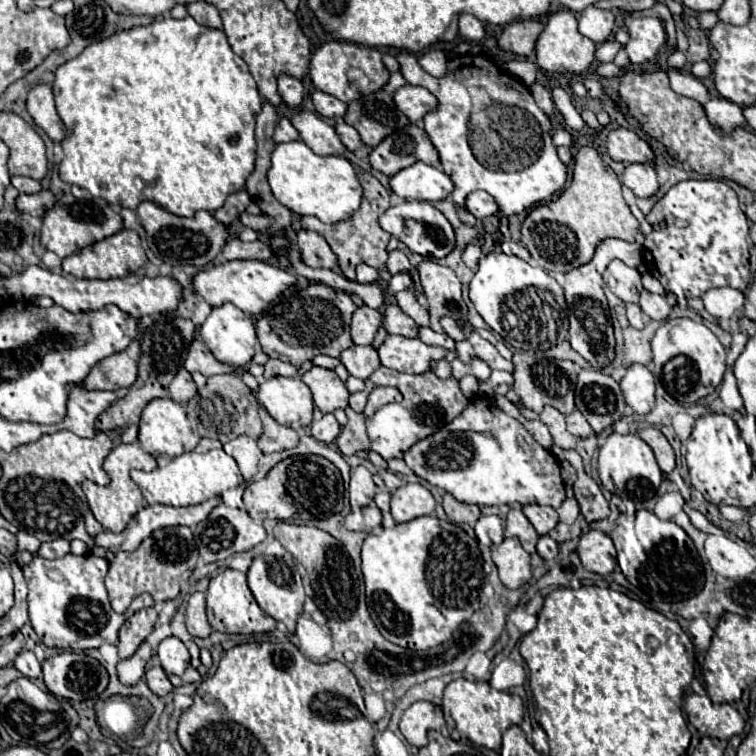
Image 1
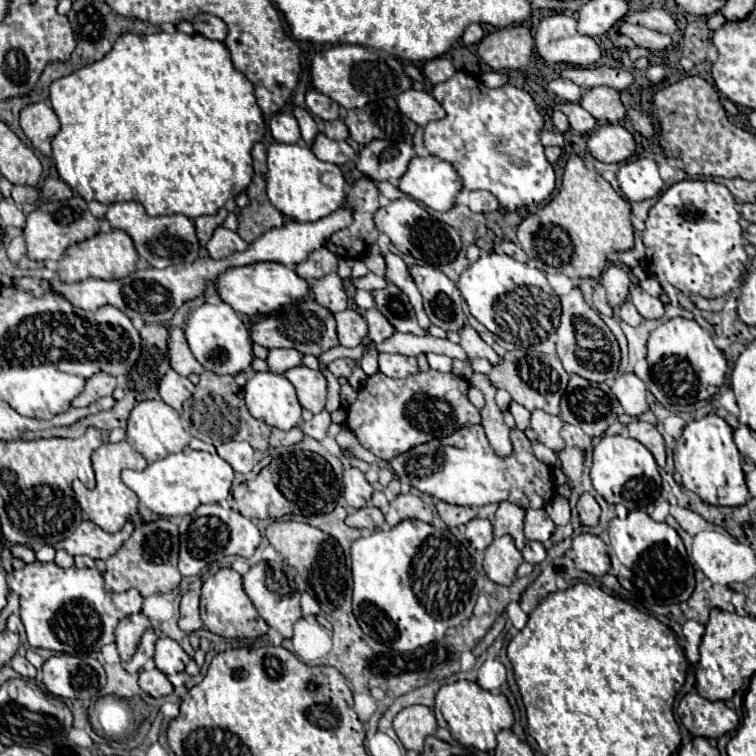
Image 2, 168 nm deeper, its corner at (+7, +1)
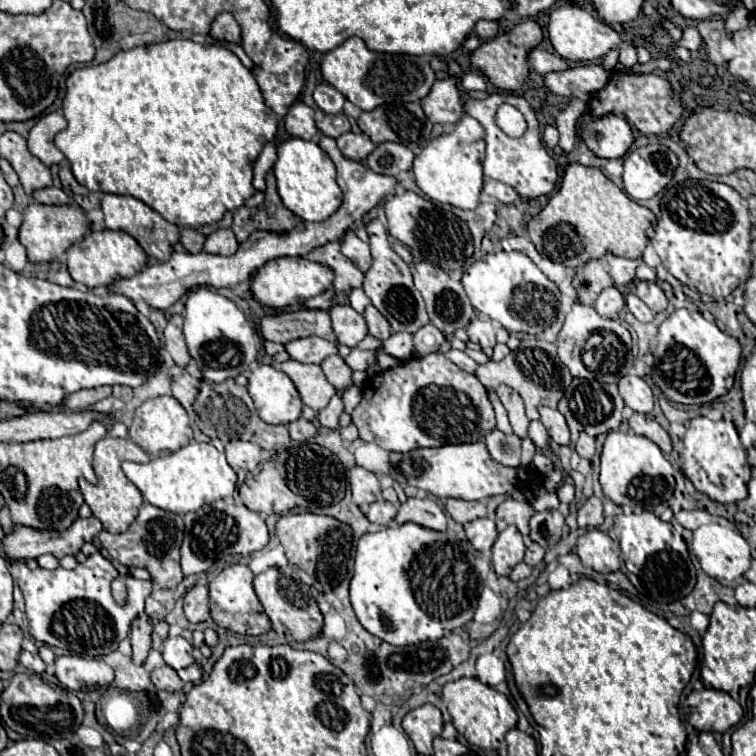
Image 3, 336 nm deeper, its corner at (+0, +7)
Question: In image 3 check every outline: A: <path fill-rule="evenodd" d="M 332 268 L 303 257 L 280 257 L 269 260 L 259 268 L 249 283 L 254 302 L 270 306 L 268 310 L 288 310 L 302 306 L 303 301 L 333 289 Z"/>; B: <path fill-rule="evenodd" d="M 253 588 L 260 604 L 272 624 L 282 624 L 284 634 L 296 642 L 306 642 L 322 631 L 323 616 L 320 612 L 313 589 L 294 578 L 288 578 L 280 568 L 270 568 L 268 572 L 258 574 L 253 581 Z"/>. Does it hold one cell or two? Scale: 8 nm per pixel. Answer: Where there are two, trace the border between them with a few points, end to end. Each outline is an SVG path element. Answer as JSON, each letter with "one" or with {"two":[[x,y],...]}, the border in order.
{"A":"one","B":"one"}

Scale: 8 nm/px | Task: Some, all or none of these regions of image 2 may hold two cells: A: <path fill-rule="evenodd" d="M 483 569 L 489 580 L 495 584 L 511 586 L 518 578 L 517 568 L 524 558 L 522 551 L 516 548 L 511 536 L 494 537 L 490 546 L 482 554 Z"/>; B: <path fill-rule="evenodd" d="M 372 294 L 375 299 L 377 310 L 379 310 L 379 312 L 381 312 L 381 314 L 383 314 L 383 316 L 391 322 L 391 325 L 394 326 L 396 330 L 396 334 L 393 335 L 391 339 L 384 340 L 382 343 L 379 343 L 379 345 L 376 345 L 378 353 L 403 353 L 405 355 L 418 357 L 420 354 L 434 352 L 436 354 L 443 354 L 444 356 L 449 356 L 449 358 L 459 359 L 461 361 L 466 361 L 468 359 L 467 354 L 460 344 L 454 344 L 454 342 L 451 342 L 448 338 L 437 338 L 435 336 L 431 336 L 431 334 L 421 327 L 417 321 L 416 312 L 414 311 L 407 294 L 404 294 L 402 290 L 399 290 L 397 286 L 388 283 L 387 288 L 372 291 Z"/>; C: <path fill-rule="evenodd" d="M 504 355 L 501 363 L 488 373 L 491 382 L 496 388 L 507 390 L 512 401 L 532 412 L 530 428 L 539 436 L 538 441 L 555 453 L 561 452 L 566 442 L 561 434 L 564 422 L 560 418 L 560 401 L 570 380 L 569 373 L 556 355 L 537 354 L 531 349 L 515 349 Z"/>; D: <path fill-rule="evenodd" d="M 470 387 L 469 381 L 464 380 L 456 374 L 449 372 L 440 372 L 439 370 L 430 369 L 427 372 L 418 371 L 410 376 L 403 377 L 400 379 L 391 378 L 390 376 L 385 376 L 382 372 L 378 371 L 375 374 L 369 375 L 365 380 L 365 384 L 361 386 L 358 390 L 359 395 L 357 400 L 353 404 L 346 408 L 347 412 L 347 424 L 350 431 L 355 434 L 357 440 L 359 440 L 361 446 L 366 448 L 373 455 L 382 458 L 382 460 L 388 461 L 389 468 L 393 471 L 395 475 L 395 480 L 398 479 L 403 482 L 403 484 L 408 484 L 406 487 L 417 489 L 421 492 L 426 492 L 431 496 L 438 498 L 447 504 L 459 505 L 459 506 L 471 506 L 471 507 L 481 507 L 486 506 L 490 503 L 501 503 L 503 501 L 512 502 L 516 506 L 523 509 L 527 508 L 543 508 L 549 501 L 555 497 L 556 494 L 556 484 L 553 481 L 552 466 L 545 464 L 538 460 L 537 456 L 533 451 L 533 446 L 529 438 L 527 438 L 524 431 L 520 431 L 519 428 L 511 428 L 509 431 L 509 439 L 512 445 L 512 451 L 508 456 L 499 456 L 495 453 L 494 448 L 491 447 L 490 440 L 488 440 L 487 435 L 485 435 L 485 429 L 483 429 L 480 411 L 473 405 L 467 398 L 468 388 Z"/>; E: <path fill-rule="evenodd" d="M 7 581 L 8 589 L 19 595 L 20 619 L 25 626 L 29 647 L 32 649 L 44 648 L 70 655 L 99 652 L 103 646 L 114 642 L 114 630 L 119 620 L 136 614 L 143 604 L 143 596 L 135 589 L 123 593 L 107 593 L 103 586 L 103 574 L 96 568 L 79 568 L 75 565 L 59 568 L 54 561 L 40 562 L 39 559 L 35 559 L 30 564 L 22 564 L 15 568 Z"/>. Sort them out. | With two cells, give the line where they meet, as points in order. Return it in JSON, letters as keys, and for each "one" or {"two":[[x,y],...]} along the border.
{"A":"one","B":{"two":[[396,333],[405,332],[414,335],[424,335],[427,333]]},"C":{"two":[[532,412],[540,408],[559,415]]},"D":{"two":[[480,423],[464,424],[445,436],[414,445],[388,461]]},"E":"one"}

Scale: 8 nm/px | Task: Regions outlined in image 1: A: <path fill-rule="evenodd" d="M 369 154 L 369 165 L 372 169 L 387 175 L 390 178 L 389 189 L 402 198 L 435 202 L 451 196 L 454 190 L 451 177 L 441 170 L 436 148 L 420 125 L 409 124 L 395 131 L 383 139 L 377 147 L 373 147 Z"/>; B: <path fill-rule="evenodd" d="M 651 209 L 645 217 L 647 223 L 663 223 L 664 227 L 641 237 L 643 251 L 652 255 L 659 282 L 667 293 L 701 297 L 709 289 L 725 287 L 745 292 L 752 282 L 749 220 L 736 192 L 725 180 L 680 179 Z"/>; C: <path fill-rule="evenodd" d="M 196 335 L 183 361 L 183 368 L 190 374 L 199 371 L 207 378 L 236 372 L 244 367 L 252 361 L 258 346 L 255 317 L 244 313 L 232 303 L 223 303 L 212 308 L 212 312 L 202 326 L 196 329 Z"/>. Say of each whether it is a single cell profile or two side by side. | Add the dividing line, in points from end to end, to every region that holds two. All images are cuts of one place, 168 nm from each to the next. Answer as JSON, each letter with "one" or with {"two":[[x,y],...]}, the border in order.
{"A":{"two":[[440,168],[421,160],[415,160],[390,178]]},"B":"one","C":{"two":[[197,337],[219,360],[237,369]]}}

